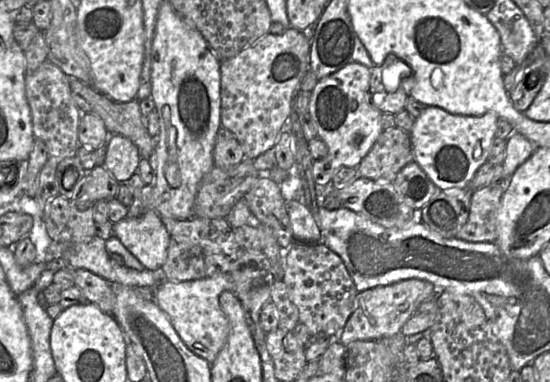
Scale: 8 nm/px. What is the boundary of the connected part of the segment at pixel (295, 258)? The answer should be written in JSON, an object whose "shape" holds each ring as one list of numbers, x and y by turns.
{"shape":[[294,242,285,250,282,281,287,287,290,300,297,308,299,322,304,324,311,334,324,334,329,337,336,337,356,308,358,291,347,268,340,256,322,242]]}

